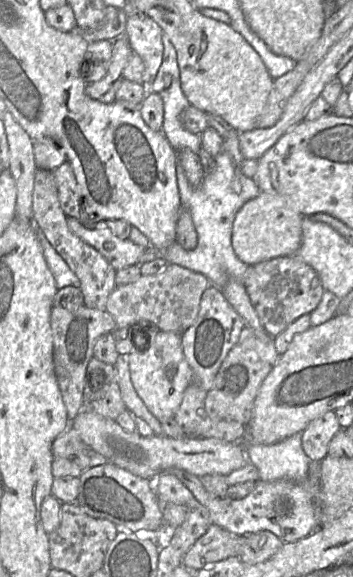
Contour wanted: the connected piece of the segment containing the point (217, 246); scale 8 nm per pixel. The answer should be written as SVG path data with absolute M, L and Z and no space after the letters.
M233 128L229 137L223 140L220 152L214 157L215 169L209 174L204 174L201 184L197 187L190 185L184 169L177 160L176 177L181 209L190 212L198 242L193 250L185 250L176 242L163 249L154 248L168 263L202 273L221 289L230 279L243 282L243 276L249 265L242 262L234 252L232 226L236 213L244 203L257 197L261 192L254 180L242 173L241 163L244 156L239 150L239 133Z

